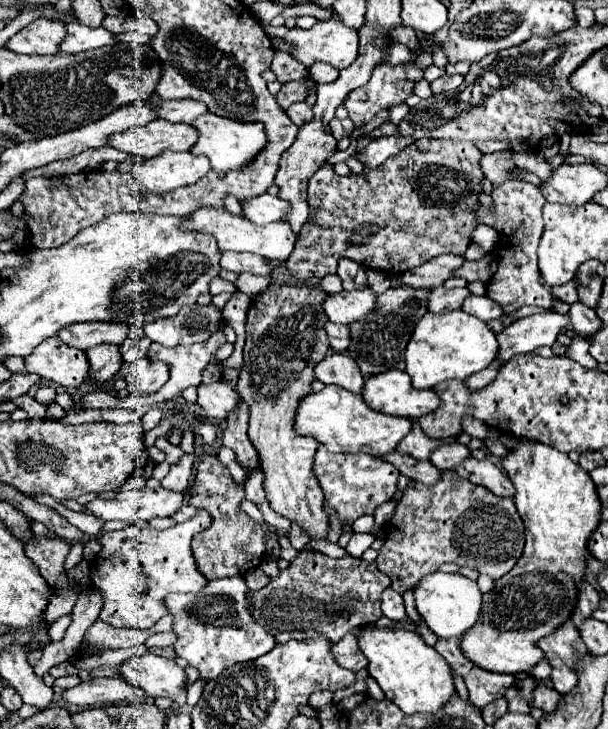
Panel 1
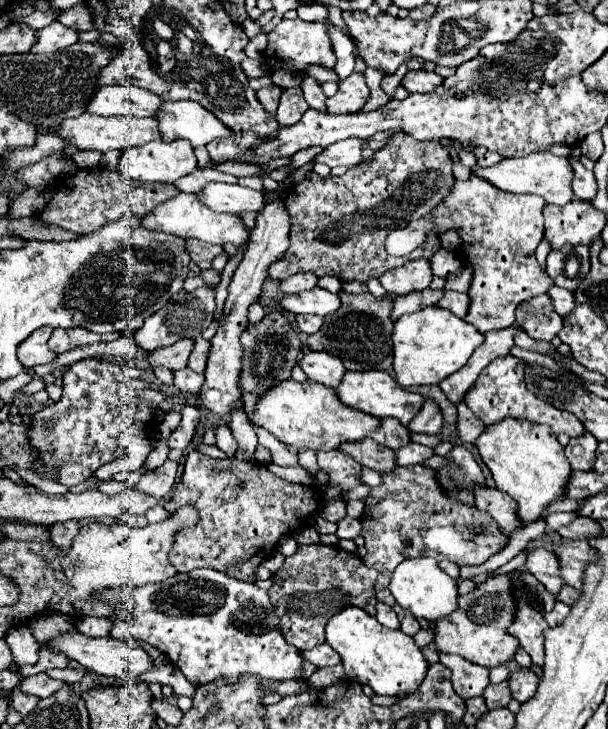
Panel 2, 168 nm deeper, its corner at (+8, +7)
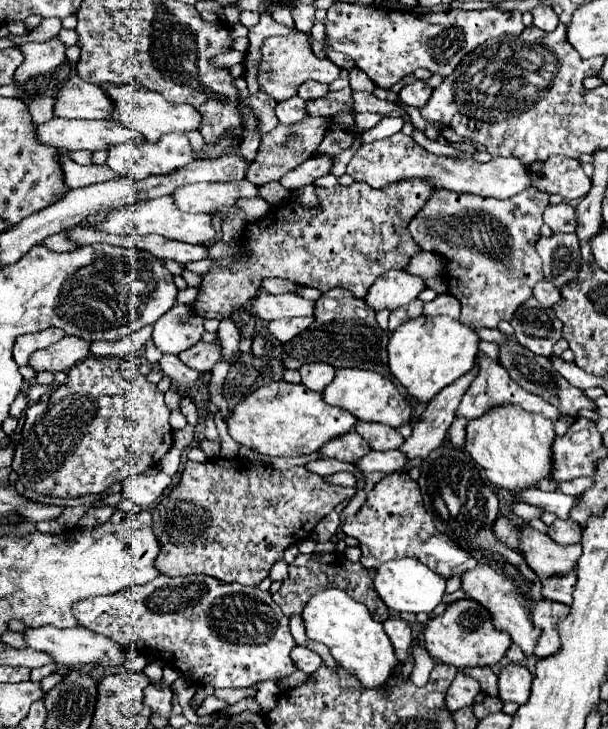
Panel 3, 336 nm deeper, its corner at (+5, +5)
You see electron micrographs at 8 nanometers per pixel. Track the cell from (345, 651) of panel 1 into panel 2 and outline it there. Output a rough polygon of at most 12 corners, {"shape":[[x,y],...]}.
{"shape":[[328,642],[302,652],[314,666],[338,666],[340,654]]}

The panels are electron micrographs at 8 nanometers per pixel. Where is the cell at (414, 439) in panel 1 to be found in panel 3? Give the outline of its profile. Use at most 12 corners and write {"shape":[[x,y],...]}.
{"shape":[[359,422],[371,450],[395,450],[403,436],[391,426]]}

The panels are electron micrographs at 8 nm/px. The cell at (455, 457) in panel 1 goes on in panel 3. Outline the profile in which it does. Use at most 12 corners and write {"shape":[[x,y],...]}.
{"shape":[[399,450],[367,452],[353,462],[361,472],[391,474],[407,464]]}

